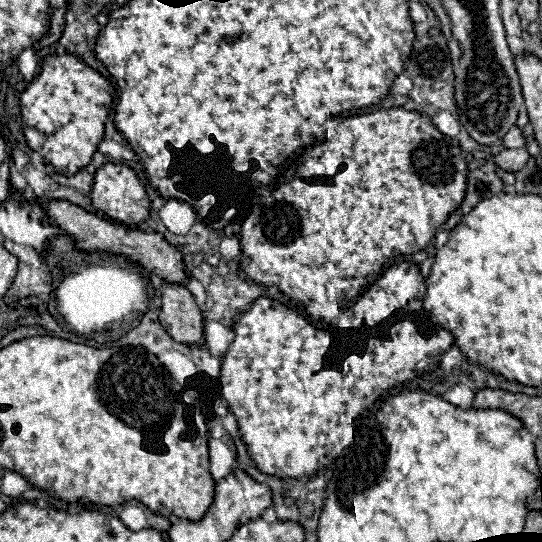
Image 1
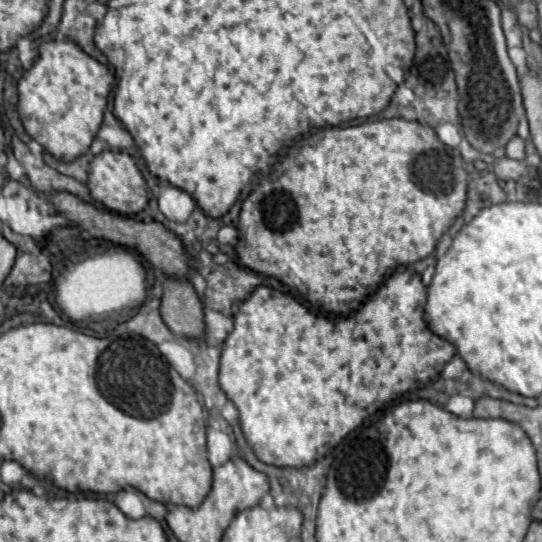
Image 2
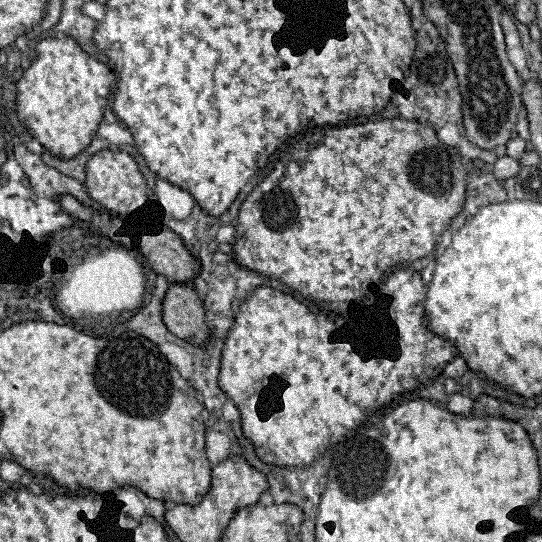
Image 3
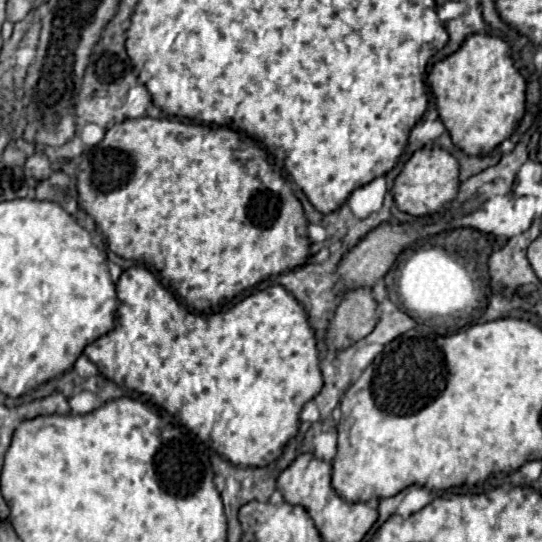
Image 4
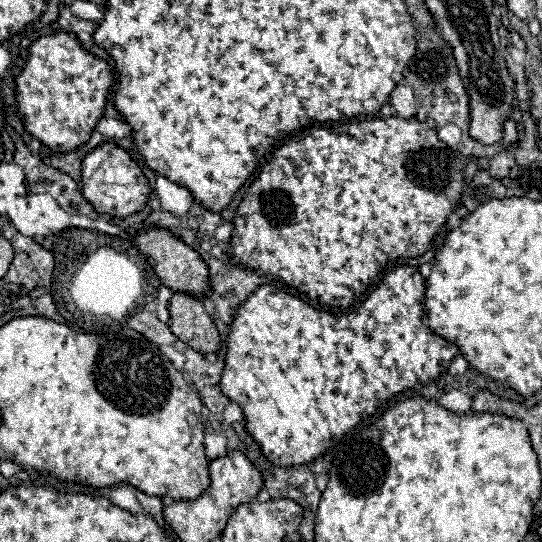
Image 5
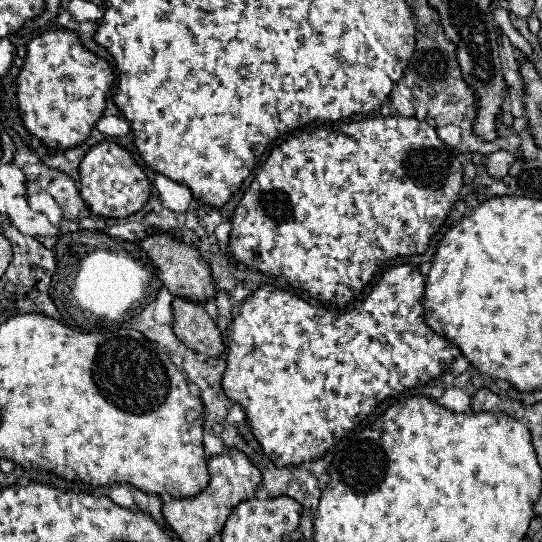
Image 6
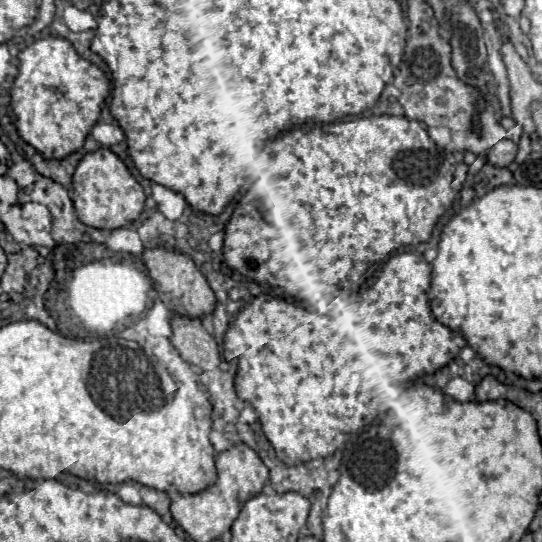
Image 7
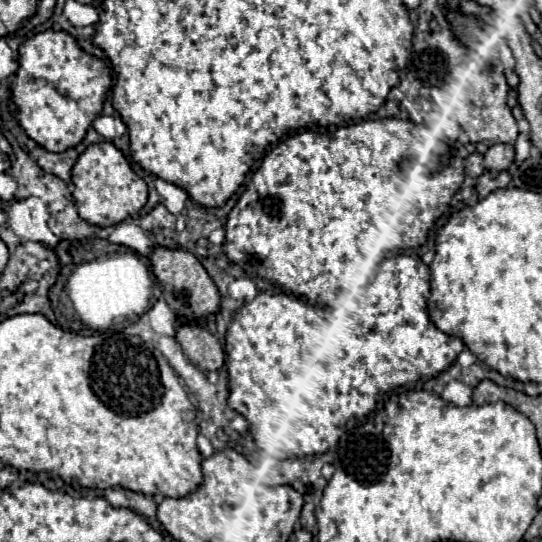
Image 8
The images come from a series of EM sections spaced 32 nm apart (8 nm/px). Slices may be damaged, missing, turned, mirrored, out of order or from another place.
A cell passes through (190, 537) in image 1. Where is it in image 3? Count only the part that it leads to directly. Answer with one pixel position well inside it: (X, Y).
(236, 485)

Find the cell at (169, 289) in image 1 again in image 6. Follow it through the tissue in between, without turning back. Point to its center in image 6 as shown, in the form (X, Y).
(192, 325)

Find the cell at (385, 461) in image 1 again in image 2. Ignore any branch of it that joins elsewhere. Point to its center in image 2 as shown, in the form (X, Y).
(424, 511)

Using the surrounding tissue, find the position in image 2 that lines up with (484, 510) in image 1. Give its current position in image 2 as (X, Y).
(485, 521)

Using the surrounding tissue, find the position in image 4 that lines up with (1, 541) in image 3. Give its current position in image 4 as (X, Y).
(540, 541)

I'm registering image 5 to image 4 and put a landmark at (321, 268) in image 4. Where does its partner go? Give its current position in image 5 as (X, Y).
(220, 268)

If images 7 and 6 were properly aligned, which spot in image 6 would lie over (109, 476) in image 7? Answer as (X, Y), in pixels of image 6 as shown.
(100, 477)

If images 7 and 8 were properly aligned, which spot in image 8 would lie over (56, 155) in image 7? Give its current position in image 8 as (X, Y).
(58, 150)

